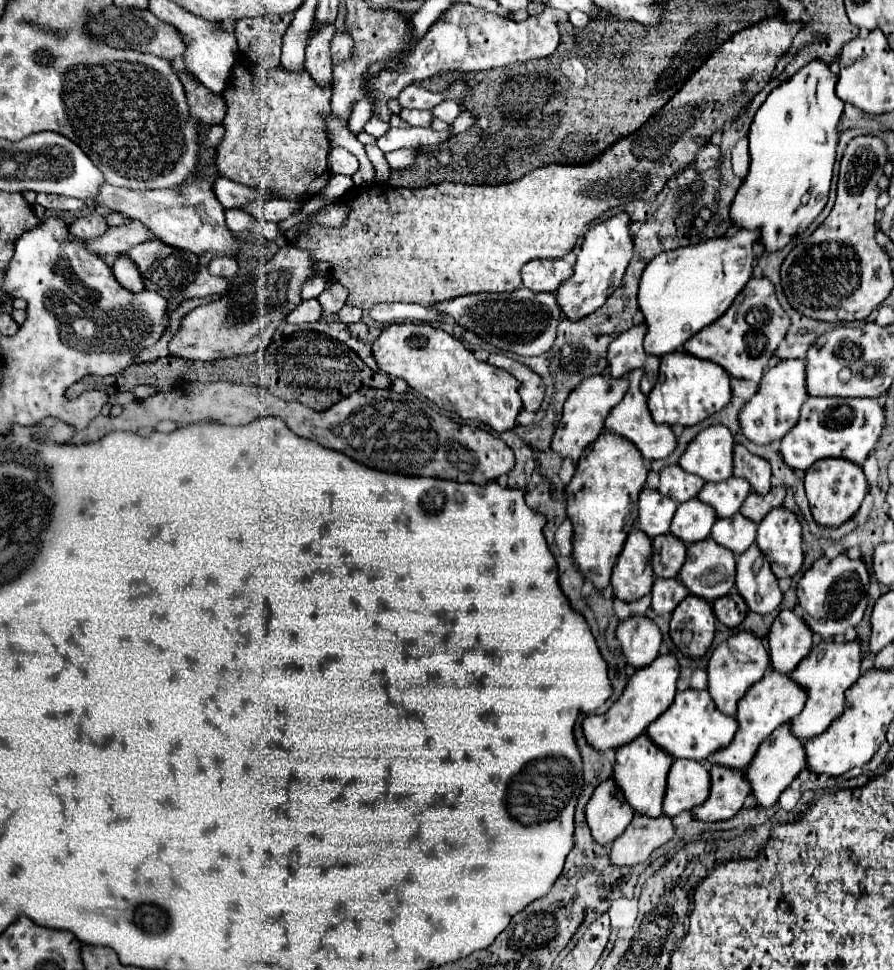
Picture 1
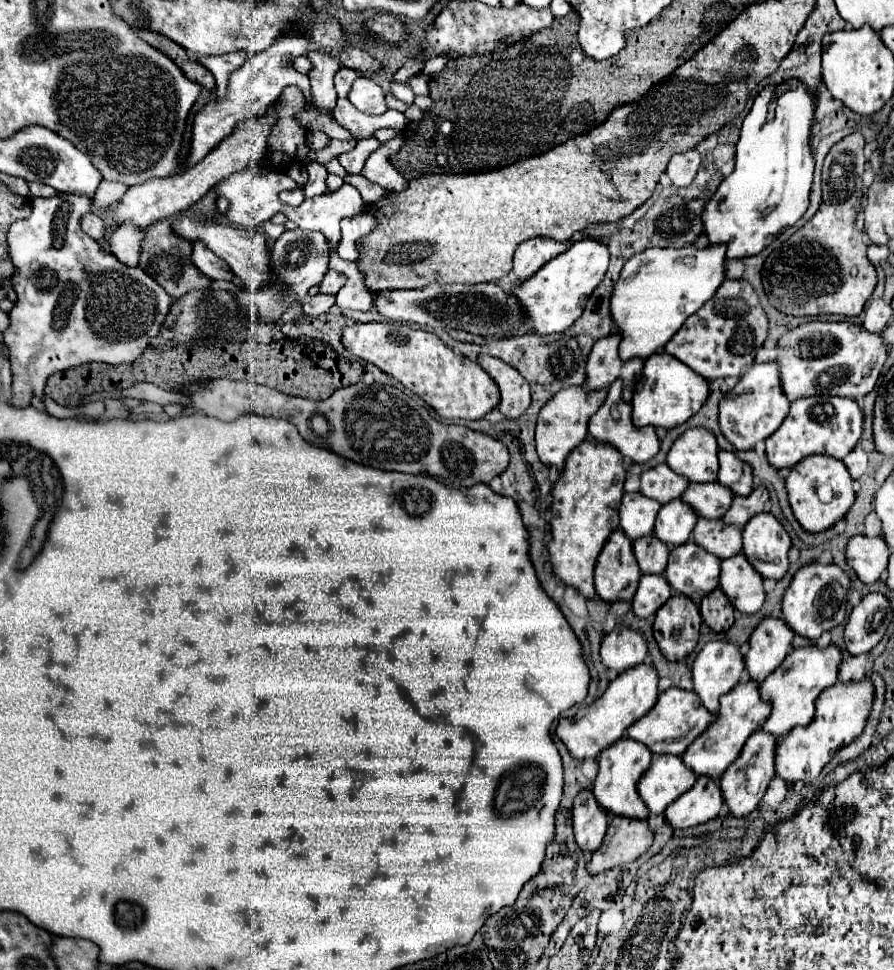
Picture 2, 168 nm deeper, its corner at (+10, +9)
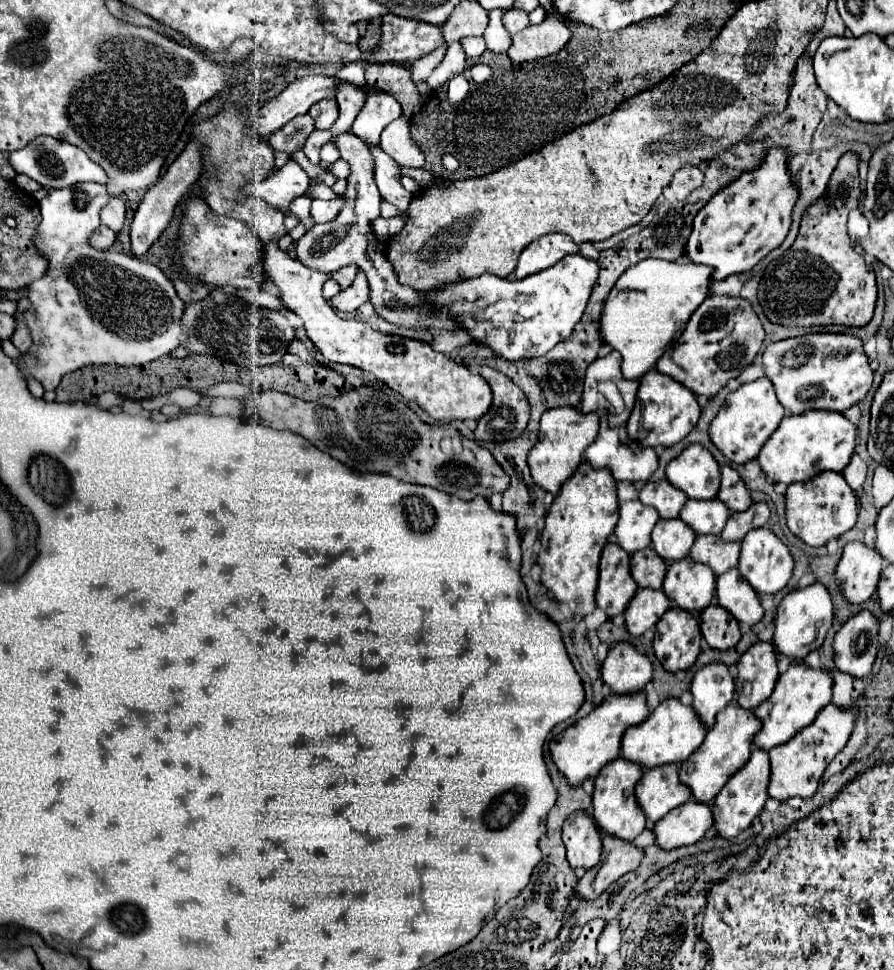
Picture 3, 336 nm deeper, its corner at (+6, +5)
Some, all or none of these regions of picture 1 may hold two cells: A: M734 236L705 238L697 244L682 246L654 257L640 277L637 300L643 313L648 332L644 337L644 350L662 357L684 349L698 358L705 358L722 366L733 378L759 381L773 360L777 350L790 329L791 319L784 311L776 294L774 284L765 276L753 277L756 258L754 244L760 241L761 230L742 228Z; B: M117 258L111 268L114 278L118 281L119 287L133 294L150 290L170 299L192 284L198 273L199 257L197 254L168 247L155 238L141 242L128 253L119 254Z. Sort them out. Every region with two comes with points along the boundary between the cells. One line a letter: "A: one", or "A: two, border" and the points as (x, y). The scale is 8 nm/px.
A: two, border (753, 277), (718, 319), (697, 332), (685, 343), (683, 348)
B: two, border (127, 253), (126, 255), (137, 268), (145, 289)

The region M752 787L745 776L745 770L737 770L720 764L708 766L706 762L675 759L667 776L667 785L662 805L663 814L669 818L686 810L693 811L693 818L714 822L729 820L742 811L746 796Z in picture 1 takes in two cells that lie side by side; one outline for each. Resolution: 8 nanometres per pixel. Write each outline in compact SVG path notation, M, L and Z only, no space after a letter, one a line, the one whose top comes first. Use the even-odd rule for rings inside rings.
M673 760L667 776L663 814L673 818L686 810L693 811L708 799L710 788L711 779L706 762Z
M713 764L709 766L709 774L710 794L701 806L693 809L693 818L709 823L729 820L742 811L746 796L751 794L745 770Z

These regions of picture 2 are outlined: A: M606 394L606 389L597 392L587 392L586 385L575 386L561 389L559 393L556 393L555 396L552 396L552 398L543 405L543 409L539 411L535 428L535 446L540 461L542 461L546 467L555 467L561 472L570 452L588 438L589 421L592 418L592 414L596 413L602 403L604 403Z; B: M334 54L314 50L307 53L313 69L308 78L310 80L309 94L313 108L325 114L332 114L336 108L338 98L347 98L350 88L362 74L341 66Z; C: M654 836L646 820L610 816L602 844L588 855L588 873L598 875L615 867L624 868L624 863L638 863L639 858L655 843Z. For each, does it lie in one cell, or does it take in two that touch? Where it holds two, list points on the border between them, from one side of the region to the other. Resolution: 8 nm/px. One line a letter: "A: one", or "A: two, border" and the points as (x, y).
A: one
B: two, border (341, 66), (335, 72), (332, 79), (336, 94), (339, 97)
C: one

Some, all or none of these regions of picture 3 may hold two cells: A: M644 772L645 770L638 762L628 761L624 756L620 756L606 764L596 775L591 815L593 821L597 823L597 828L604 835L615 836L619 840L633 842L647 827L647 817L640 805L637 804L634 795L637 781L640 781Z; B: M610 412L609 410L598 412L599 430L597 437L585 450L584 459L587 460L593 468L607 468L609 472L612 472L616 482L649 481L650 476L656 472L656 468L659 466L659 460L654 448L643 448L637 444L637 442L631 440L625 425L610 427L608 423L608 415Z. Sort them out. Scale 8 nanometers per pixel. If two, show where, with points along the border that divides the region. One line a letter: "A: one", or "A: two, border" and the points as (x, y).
A: one
B: one

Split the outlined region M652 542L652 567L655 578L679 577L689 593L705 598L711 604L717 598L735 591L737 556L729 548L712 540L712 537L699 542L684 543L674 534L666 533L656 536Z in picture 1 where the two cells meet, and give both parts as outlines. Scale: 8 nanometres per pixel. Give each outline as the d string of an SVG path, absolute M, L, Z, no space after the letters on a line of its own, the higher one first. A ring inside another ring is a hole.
M666 533L656 536L653 542L652 567L655 578L679 577L680 569L685 562L687 543Z
M708 537L699 542L687 543L685 562L680 569L679 579L687 591L713 603L717 598L735 591L737 556L718 542Z

